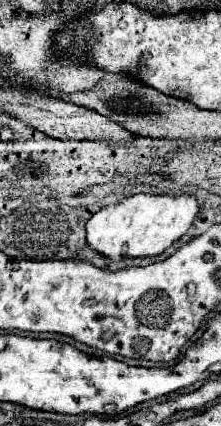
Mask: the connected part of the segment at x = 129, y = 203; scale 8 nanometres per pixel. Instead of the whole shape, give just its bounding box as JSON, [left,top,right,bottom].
[86,193,198,261]

